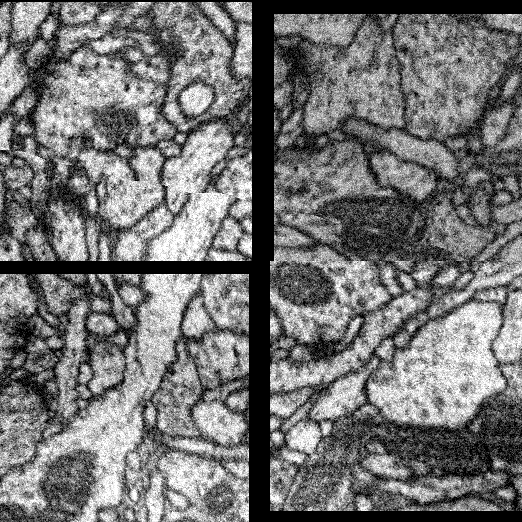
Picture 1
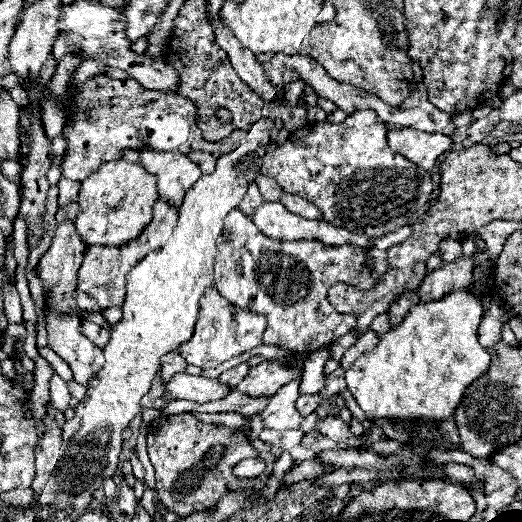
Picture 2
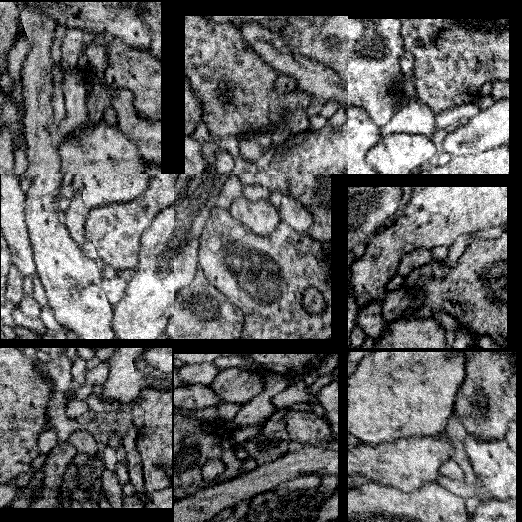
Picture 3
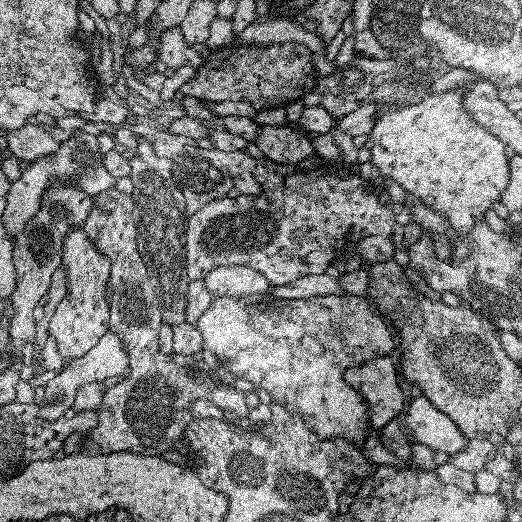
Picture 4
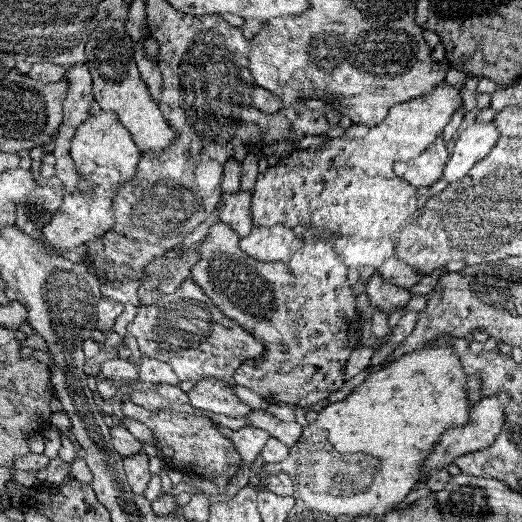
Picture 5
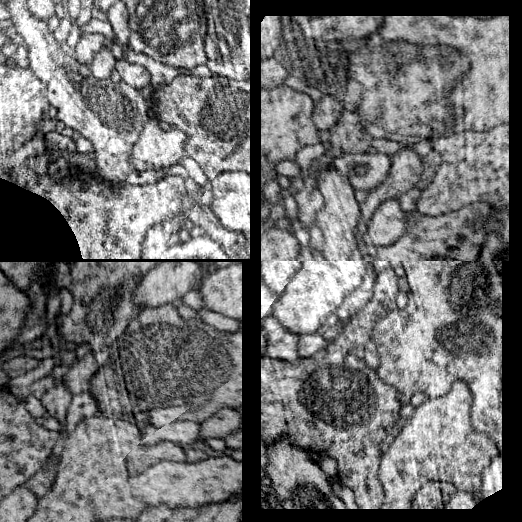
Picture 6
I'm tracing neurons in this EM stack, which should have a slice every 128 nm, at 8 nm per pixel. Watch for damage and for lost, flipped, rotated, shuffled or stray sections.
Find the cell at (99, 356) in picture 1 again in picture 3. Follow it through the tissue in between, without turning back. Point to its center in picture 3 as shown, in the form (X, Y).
(83, 305)

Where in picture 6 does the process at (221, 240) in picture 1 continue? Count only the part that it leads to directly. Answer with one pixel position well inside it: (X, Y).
(281, 347)

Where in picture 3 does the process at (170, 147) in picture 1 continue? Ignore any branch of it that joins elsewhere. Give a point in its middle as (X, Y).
(225, 163)

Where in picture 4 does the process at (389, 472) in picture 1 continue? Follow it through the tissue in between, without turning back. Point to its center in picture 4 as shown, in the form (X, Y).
(361, 120)

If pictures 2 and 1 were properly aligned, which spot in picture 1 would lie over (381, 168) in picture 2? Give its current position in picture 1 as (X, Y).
(367, 196)

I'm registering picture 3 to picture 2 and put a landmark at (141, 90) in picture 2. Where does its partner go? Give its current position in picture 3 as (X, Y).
(124, 53)

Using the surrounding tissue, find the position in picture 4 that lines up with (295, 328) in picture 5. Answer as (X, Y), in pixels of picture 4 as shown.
(291, 227)

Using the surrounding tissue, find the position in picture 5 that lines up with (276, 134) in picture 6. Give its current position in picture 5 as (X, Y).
(224, 521)

